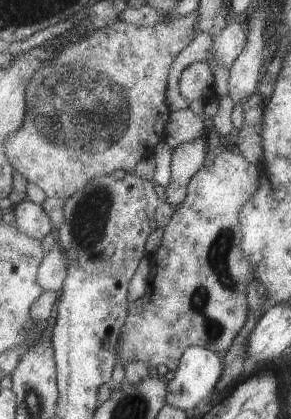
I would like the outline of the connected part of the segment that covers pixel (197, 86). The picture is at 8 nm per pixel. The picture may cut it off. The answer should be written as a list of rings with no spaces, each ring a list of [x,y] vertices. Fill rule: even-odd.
[[[205,61],[188,65],[178,80],[180,94],[186,101],[199,100],[204,105],[218,98],[213,89],[214,84],[214,70]]]

